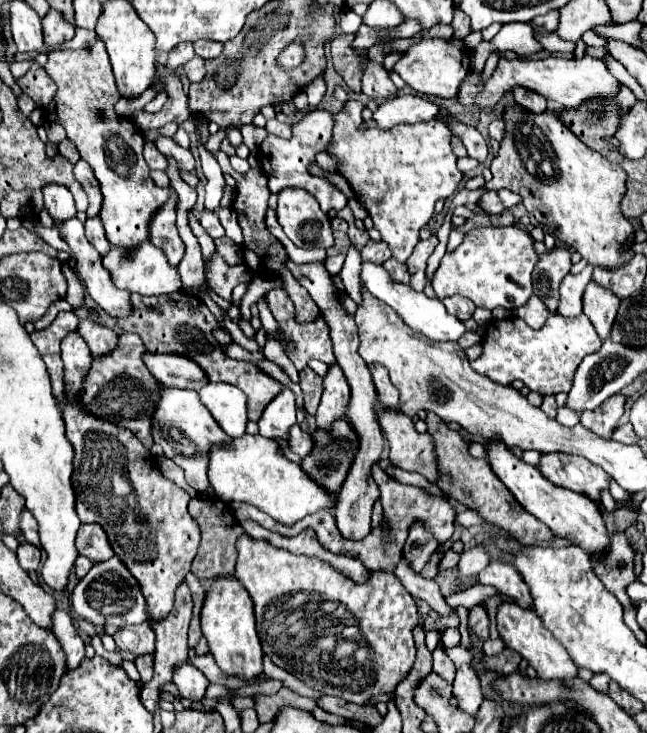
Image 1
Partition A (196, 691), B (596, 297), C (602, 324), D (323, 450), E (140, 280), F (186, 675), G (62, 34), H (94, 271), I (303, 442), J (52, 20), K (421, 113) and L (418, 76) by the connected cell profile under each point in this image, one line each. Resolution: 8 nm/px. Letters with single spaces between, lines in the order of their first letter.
A F
B C
D
E
G J
H
I
K
L

